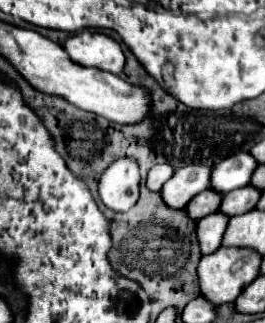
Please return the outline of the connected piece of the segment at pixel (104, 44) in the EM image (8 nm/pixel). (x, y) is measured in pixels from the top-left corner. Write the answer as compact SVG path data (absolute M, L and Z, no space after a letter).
M81 31L69 35L63 43L63 49L71 57L71 61L83 67L95 67L119 75L125 65L119 43L99 31Z

